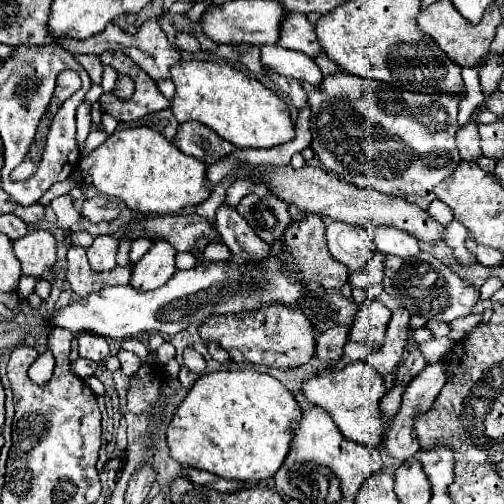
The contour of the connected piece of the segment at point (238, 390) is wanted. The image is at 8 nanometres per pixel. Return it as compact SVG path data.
M233 369L201 375L175 409L167 425L171 457L195 467L243 483L263 481L281 467L291 443L291 421L301 417L293 393L267 373Z

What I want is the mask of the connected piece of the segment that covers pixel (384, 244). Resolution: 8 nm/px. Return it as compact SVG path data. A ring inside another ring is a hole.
M377 227L375 245L379 251L383 251L387 255L397 255L401 259L411 259L421 251L421 247L413 235L401 231L401 229L395 229L395 227Z

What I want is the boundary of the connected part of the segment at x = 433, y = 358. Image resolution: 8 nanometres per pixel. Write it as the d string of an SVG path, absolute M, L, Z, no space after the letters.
M427 341L421 345L421 353L429 363L437 363L451 349L451 345L453 345L451 341Z

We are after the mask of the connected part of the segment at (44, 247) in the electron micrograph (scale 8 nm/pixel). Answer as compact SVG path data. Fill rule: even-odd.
M29 231L21 239L13 241L13 245L23 275L41 277L41 273L49 271L55 263L55 237L49 231Z

